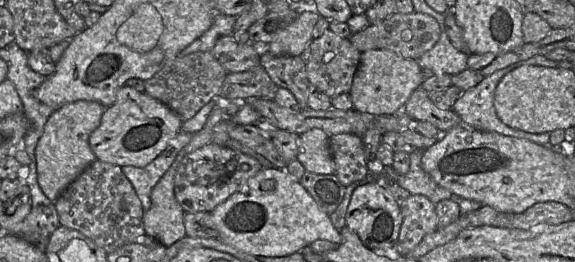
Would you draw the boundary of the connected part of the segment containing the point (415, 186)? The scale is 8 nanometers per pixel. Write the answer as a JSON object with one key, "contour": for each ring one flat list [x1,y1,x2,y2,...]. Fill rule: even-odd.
{"contour":[[415,150,410,153,410,169,404,175,395,174,393,169,385,169,385,180,393,180,410,194,424,195,432,203,451,199,448,189,438,185,422,167,423,151]]}

